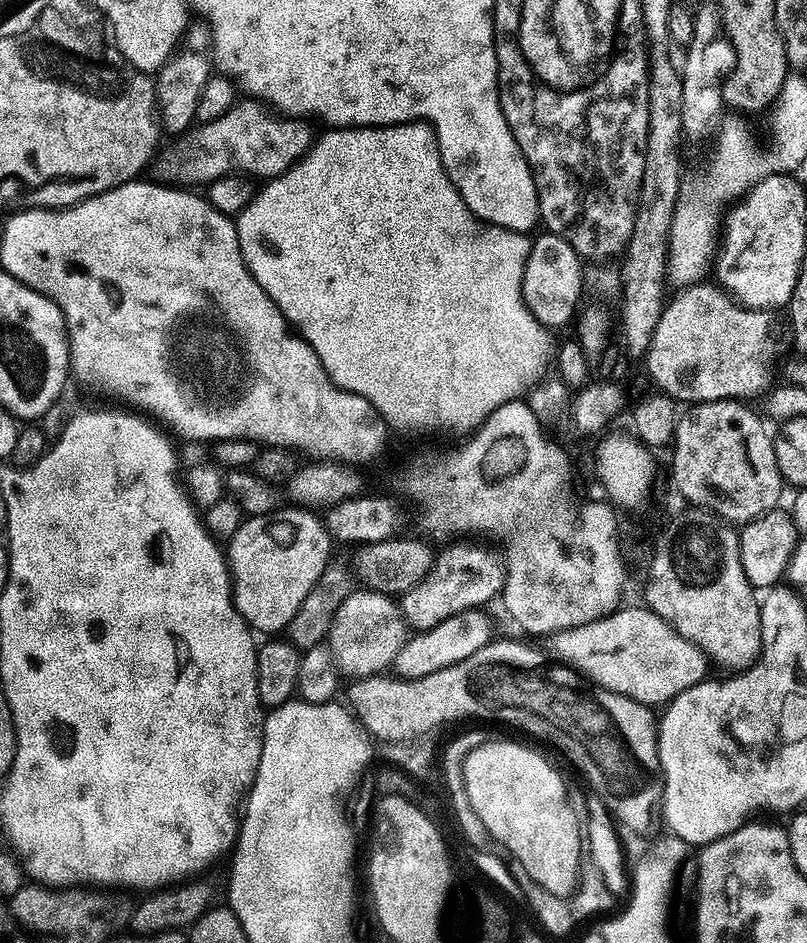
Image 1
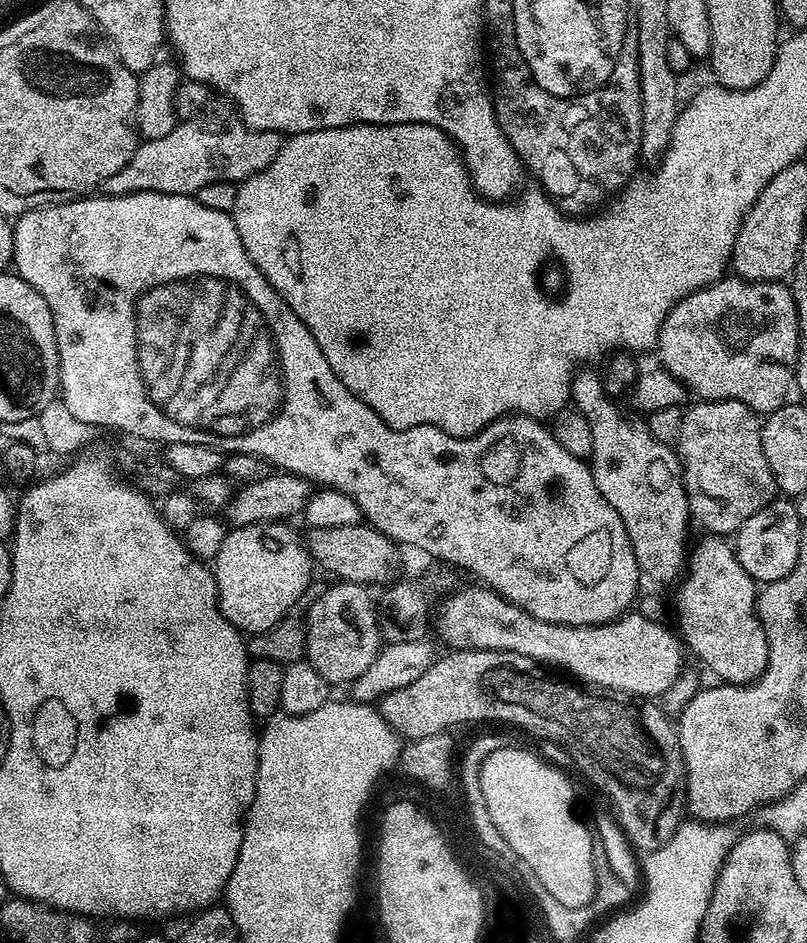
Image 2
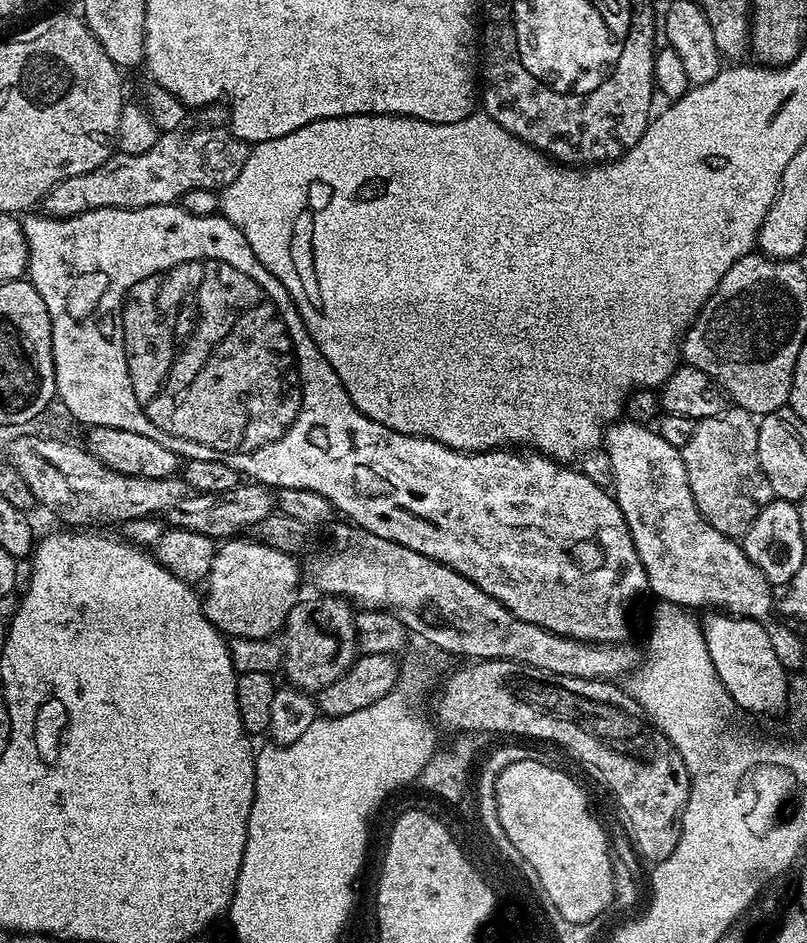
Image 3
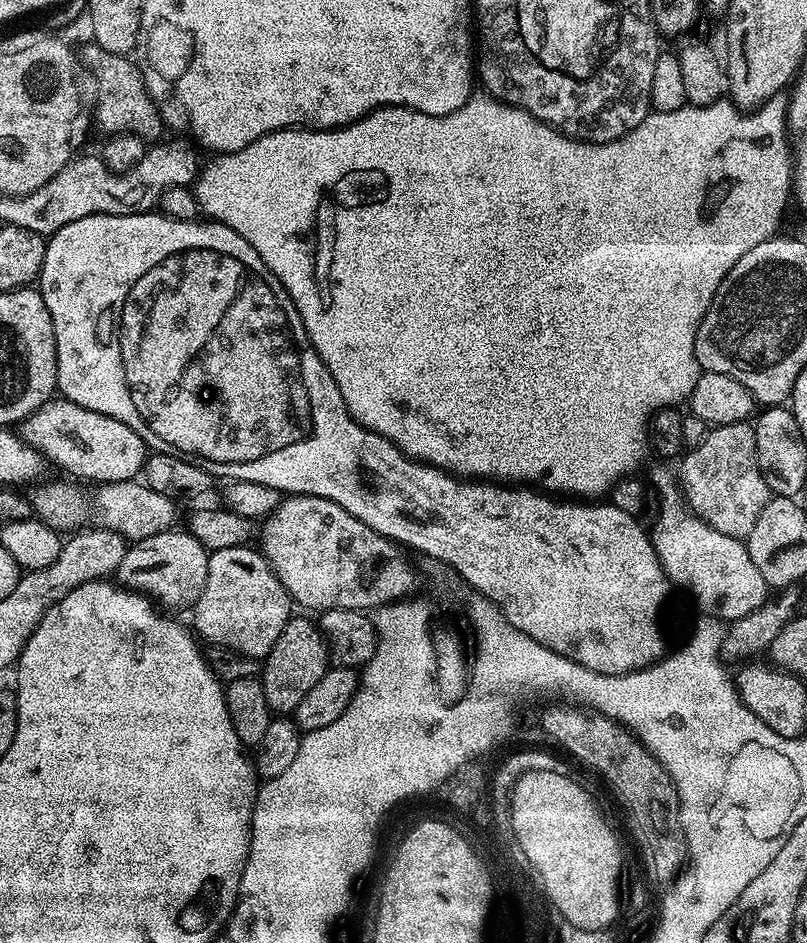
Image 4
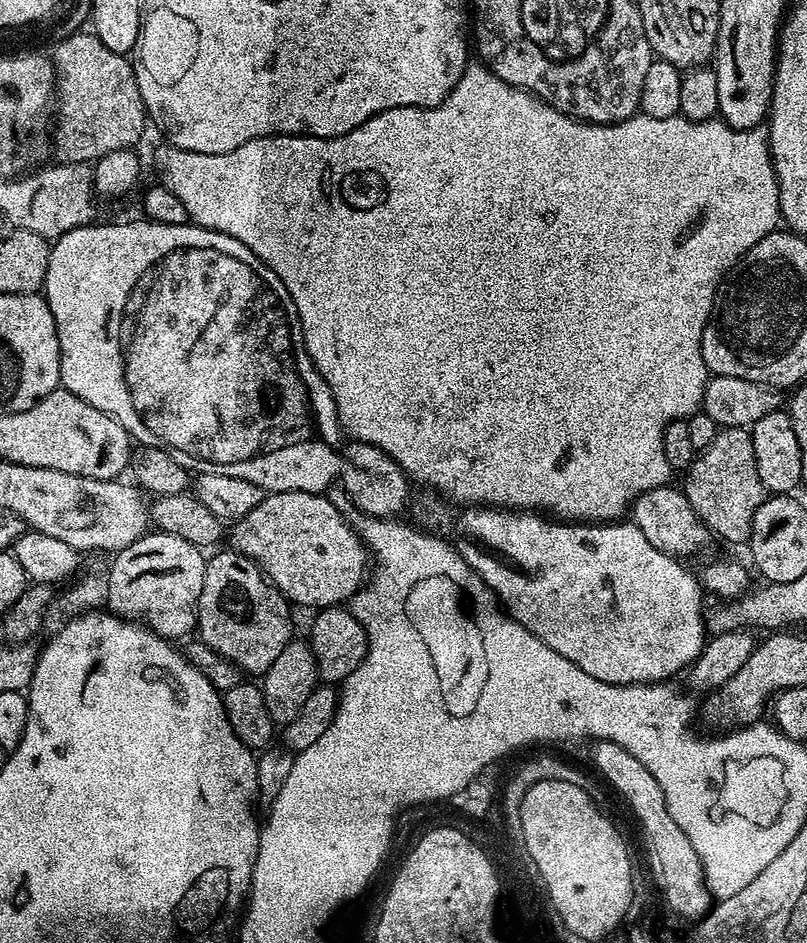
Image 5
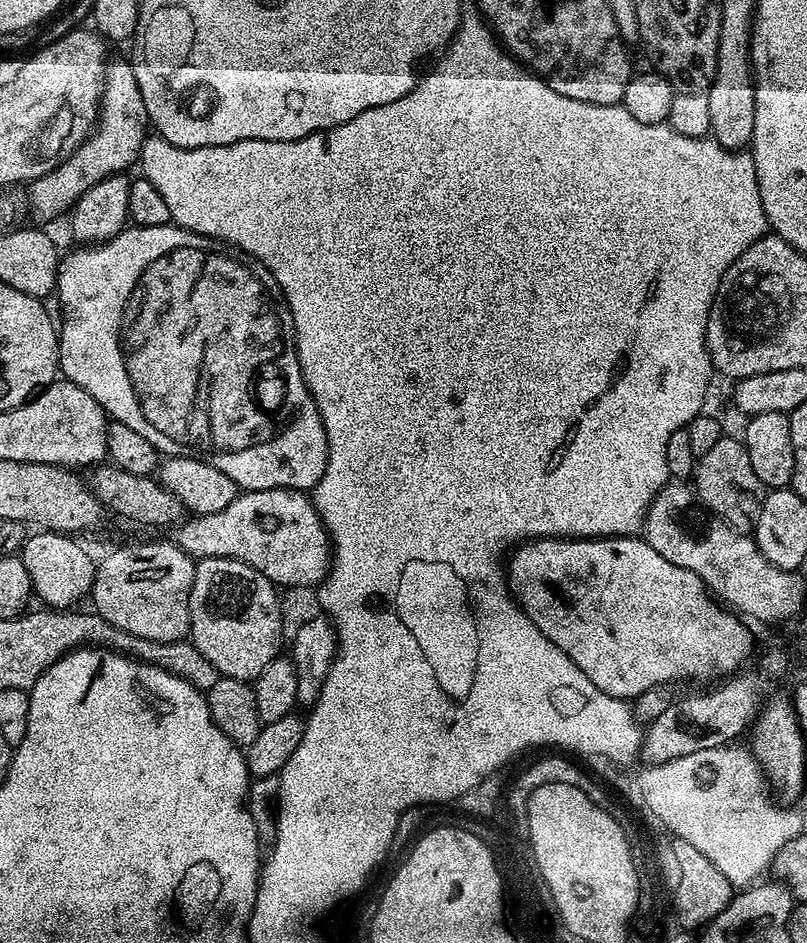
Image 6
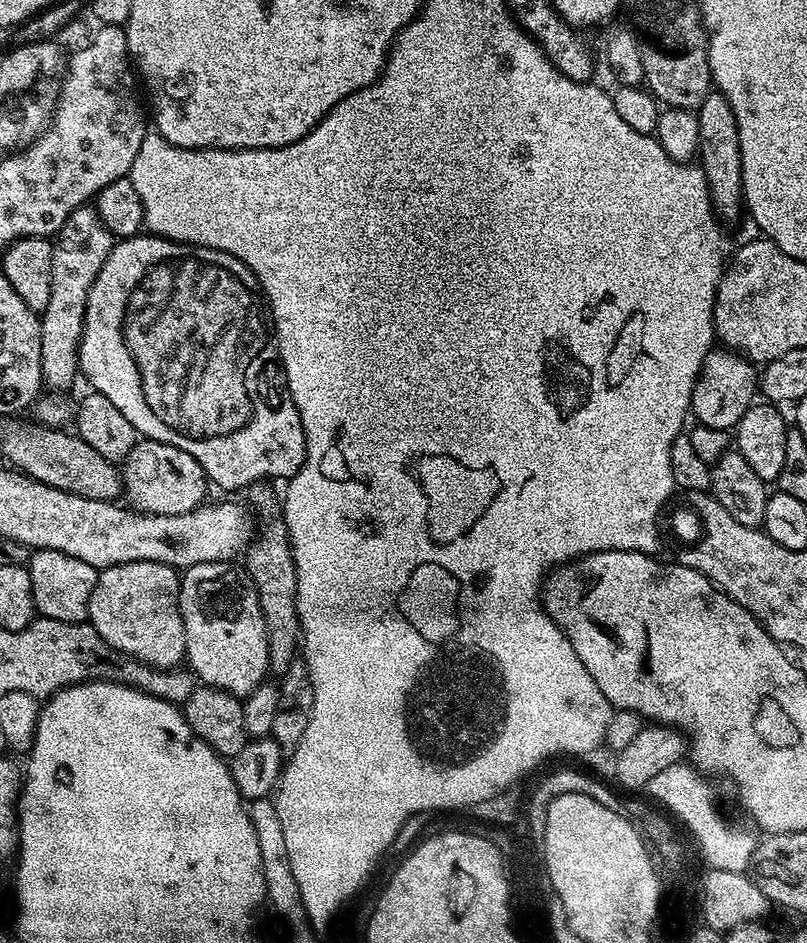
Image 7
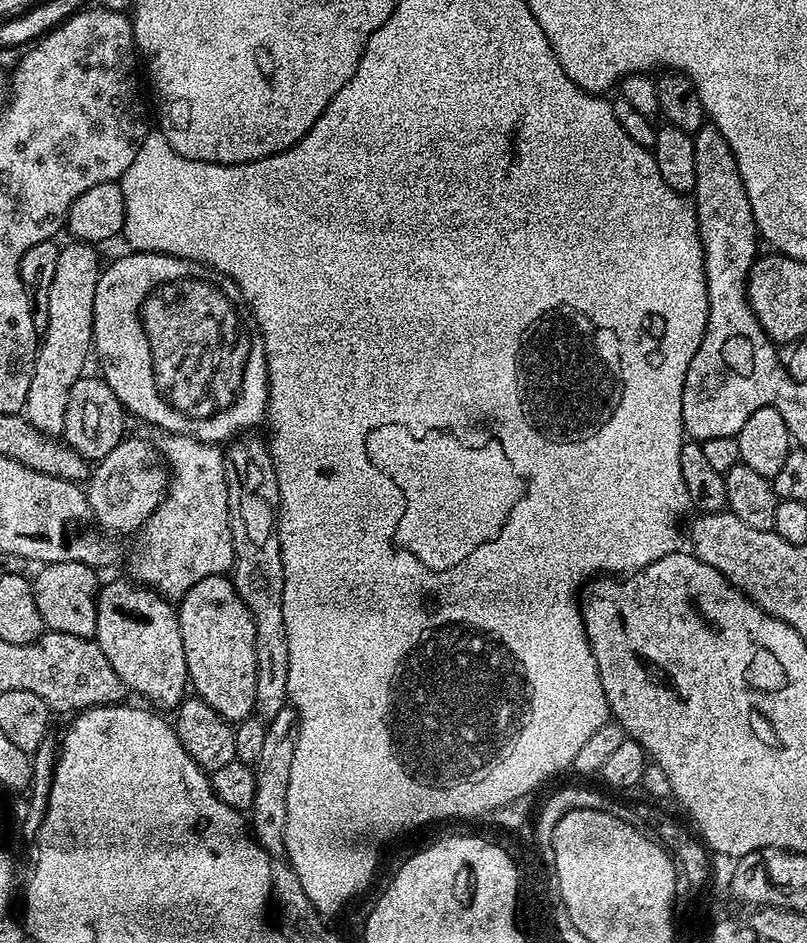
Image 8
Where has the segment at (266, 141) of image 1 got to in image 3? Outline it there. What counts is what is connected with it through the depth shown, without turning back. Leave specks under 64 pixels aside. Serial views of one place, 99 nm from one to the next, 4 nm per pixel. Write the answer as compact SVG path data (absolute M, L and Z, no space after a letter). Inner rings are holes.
M220 104L189 111L180 128L161 131L158 142L146 154L114 154L102 166L86 170L86 174L67 176L51 188L42 201L43 215L48 218L77 216L103 208L145 208L159 204L175 204L186 190L215 188L222 190L238 174L246 162L250 148L232 133L230 113Z

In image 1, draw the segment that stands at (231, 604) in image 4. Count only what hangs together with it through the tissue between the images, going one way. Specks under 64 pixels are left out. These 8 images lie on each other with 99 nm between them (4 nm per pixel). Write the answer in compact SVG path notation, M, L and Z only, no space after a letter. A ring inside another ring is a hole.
M277 507L275 512L267 512L261 516L241 519L238 530L226 544L226 559L232 577L232 602L248 627L257 633L283 633L294 618L294 614L298 614L306 594L310 594L318 578L322 578L322 570L326 570L333 559L334 541L328 534L325 521L321 517L319 520L316 517L319 515L307 508L284 507Z

